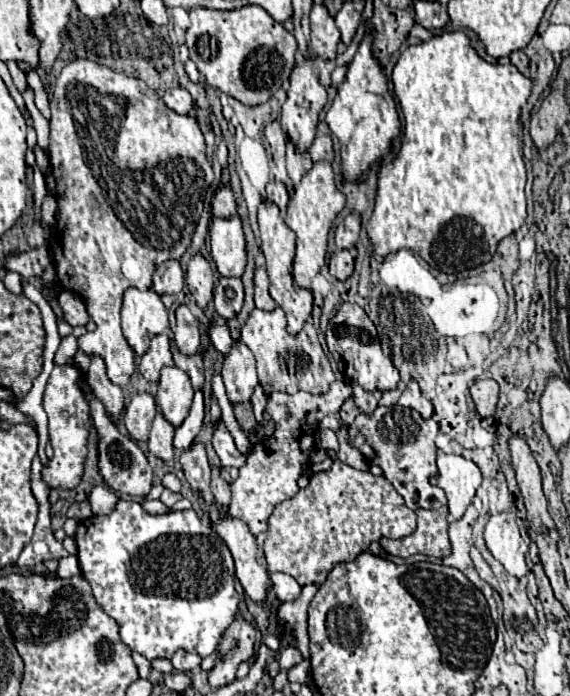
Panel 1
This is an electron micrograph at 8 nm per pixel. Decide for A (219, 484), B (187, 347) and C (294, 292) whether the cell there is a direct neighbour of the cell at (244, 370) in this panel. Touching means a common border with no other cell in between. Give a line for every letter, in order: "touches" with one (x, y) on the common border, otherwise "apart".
A: apart
B: apart
C: apart

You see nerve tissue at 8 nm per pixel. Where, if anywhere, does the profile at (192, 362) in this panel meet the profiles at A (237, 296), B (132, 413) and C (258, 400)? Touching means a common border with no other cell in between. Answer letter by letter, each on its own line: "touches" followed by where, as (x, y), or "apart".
A: apart
B: apart
C: apart

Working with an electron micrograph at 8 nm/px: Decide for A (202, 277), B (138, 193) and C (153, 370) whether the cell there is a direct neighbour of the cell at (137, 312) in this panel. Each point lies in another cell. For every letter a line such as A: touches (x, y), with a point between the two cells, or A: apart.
A: apart
B: touches (120, 315)
C: touches (150, 342)

